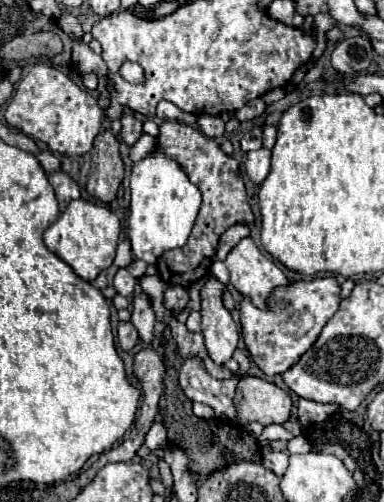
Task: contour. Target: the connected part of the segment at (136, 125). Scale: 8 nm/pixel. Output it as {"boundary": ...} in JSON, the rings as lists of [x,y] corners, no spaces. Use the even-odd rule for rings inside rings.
{"boundary":[[[129,114],[121,116],[121,124],[123,124],[121,140],[127,146],[133,146],[141,138],[141,134],[143,134],[143,124],[139,120],[135,120],[135,116],[129,116]]]}

